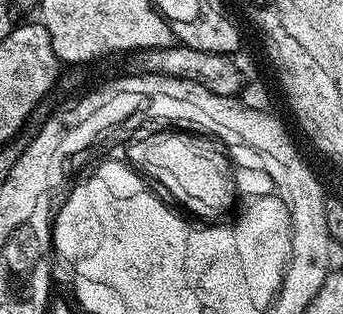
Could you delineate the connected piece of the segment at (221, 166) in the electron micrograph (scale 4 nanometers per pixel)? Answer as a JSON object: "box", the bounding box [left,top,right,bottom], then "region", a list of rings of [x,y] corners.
{"box":[128,128,235,220],"region":[[[162,128],[159,134],[141,138],[128,147],[129,165],[141,171],[147,179],[155,178],[179,202],[179,207],[187,206],[191,210],[189,213],[198,220],[221,219],[221,214],[233,208],[235,171],[231,159],[218,151],[218,143],[213,137],[187,132],[182,128]]]}

